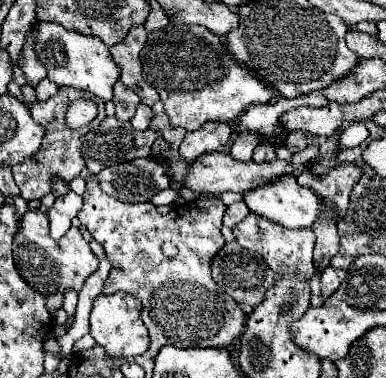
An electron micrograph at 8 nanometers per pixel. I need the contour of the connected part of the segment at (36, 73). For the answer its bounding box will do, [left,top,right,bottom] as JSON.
[22,33,46,85]

